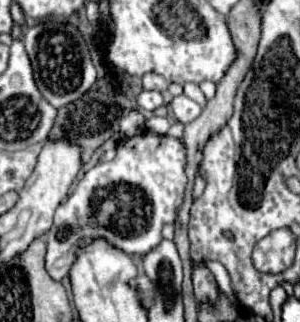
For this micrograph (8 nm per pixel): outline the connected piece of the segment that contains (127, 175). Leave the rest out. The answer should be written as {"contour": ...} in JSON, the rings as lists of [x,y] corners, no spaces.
{"contour":[[[136,135],[132,139],[122,139],[118,153],[112,161],[100,161],[78,181],[74,193],[58,207],[54,215],[54,225],[46,235],[48,253],[46,253],[46,271],[54,281],[68,277],[70,267],[76,261],[76,249],[90,245],[94,239],[104,239],[112,247],[124,253],[146,255],[160,243],[162,225],[174,223],[176,211],[180,207],[180,195],[184,193],[184,143],[168,135]]]}

